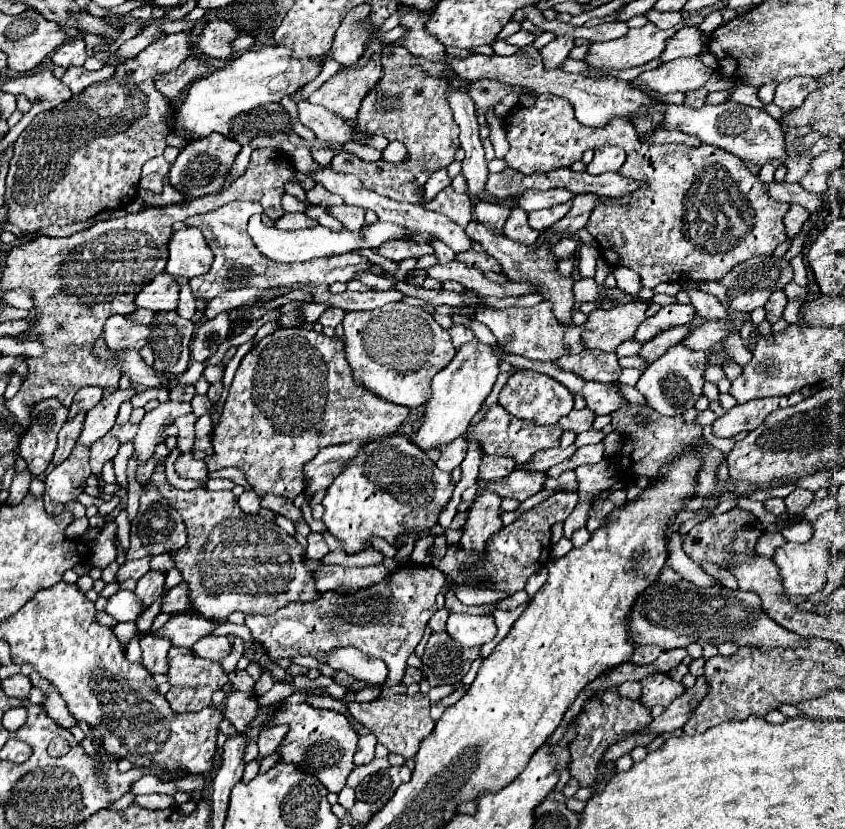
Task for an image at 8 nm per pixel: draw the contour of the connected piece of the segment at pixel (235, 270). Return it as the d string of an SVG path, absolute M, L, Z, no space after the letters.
M235 201L219 207L215 211L209 213L199 213L191 219L187 219L187 225L197 225L205 239L207 245L211 247L211 251L215 253L215 261L209 269L209 273L205 273L203 277L193 277L189 281L195 297L203 299L203 301L211 301L227 291L235 291L235 289L245 289L245 287L255 287L255 289L267 289L267 287L285 287L285 285L293 285L293 283L335 283L335 281L351 281L353 275L357 271L369 271L369 261L357 253L345 253L341 257L327 257L327 259L313 259L313 261L305 261L305 263L275 263L269 261L265 257L259 255L259 251L255 249L249 233L247 233L247 221L251 215L255 213L263 213L263 207L259 203L239 203Z

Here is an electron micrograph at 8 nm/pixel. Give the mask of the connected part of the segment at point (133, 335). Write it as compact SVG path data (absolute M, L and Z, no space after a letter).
M111 317L105 323L105 341L111 351L141 349L149 341L151 333L147 325L135 325L125 321L125 317Z

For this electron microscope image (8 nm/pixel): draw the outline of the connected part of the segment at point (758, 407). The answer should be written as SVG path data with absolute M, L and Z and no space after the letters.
M805 387L789 397L769 397L769 399L753 399L745 405L735 405L723 417L717 417L713 423L715 437L735 437L741 431L753 431L763 425L765 417L781 407L797 405L799 401L811 397L819 387Z

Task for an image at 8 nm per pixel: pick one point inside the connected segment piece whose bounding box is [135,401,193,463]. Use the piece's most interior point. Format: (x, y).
(151, 428)

